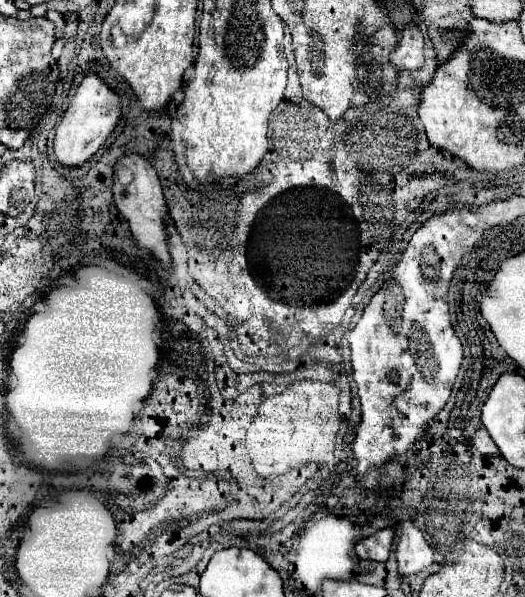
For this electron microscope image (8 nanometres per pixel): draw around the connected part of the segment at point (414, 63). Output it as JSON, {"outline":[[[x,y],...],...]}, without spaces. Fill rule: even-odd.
{"outline":[[[415,25],[401,31],[399,47],[391,53],[391,63],[397,71],[419,71],[423,67],[423,35]]]}

